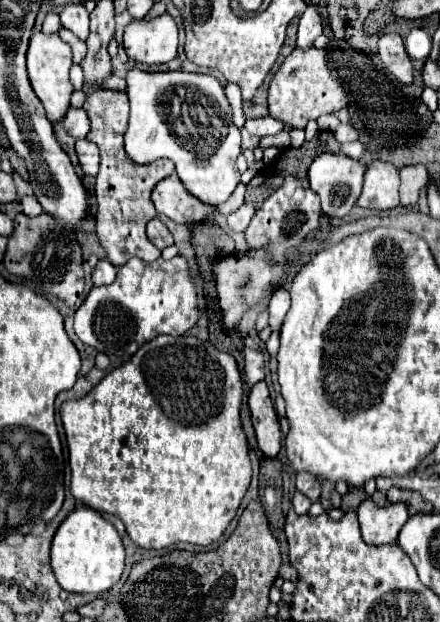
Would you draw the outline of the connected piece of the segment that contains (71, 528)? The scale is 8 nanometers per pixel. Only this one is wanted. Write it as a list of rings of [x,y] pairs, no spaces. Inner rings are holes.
[[[86,505],[76,507],[60,523],[52,539],[50,559],[56,581],[70,593],[106,593],[124,571],[124,547],[116,527]]]

